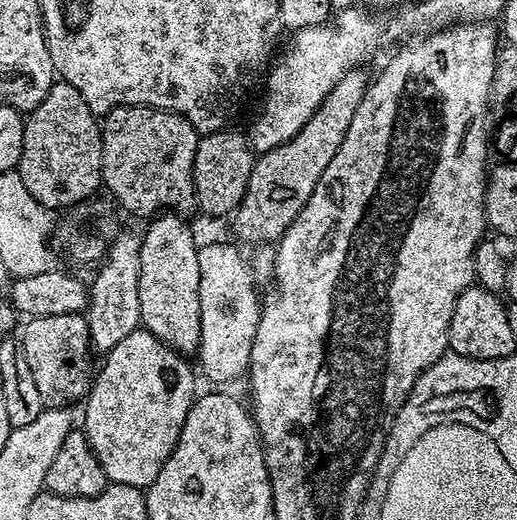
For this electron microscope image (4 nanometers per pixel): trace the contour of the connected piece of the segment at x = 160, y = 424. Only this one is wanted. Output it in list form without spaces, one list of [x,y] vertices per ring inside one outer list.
[[[140,327],[133,335],[121,339],[117,347],[106,354],[107,369],[94,374],[91,392],[85,398],[82,432],[87,434],[93,451],[105,471],[108,482],[128,485],[146,490],[157,479],[161,467],[177,447],[181,427],[191,410],[191,403],[197,396],[195,377],[187,366],[188,358],[175,353],[165,343],[161,343],[152,333]]]

